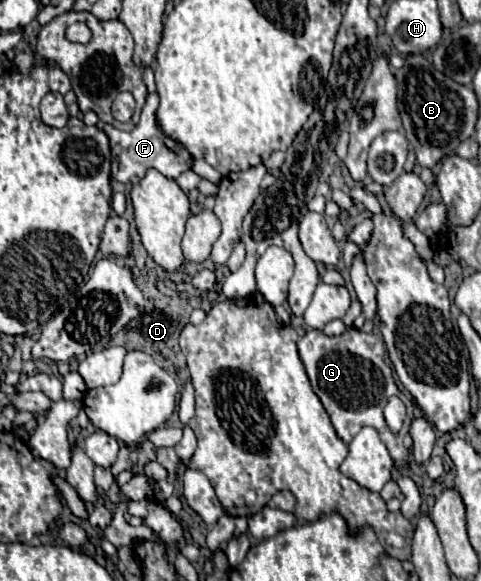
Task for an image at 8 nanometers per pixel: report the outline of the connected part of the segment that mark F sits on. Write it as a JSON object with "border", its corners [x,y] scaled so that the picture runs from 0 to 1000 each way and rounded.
{"border":[[[312,160],[295,188],[291,208],[274,225],[249,225],[233,215],[216,215],[216,229],[225,232],[229,253],[233,253],[233,308],[279,318],[304,301],[308,291],[328,291],[349,308],[370,308],[374,298],[399,291],[395,263],[374,246],[349,239],[328,219],[324,191],[328,191],[328,164]]]}

